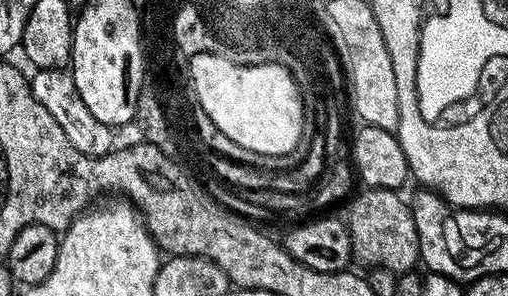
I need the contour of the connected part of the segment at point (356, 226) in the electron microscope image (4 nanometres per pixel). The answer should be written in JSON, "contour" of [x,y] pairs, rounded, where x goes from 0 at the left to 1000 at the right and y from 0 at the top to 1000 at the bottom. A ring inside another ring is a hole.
{"contour":[[[722,632],[713,645],[717,652],[693,686],[691,709],[679,720],[697,878],[724,882],[724,899],[762,909],[780,929],[811,919],[827,878],[819,841],[825,824],[821,753],[813,753],[807,689],[799,676],[791,679],[776,639]],[[754,828],[762,828],[762,855],[754,845]],[[785,828],[801,828],[793,858],[785,858]]]}

